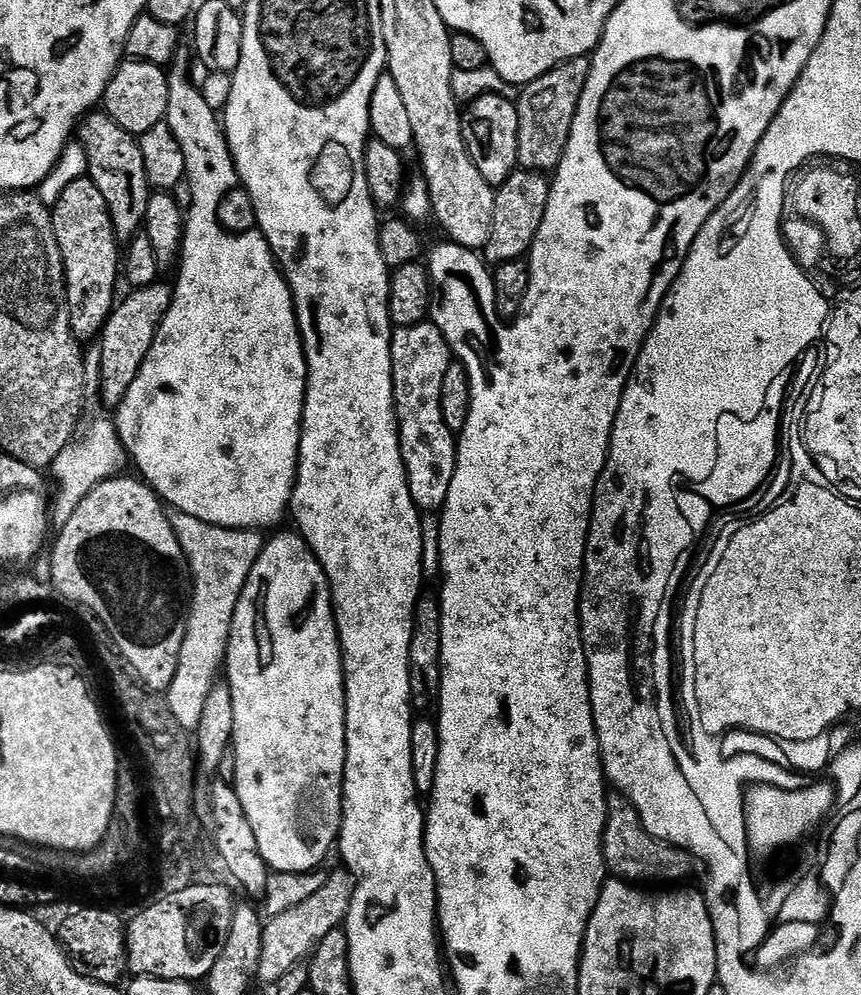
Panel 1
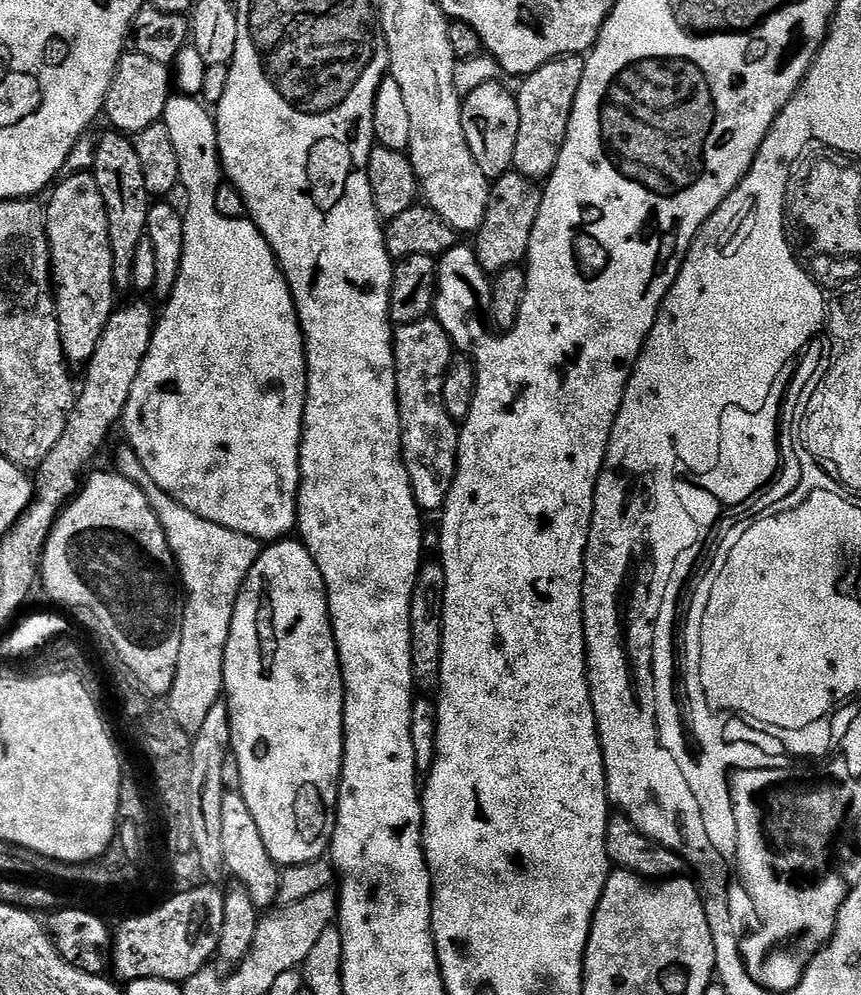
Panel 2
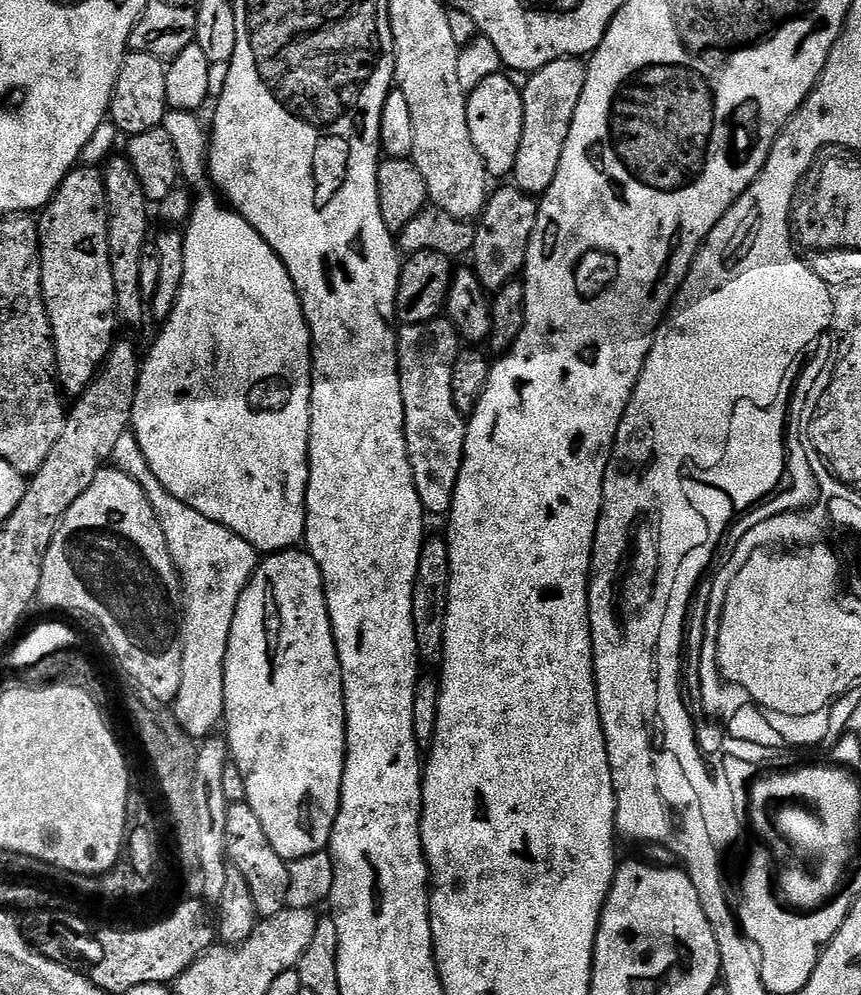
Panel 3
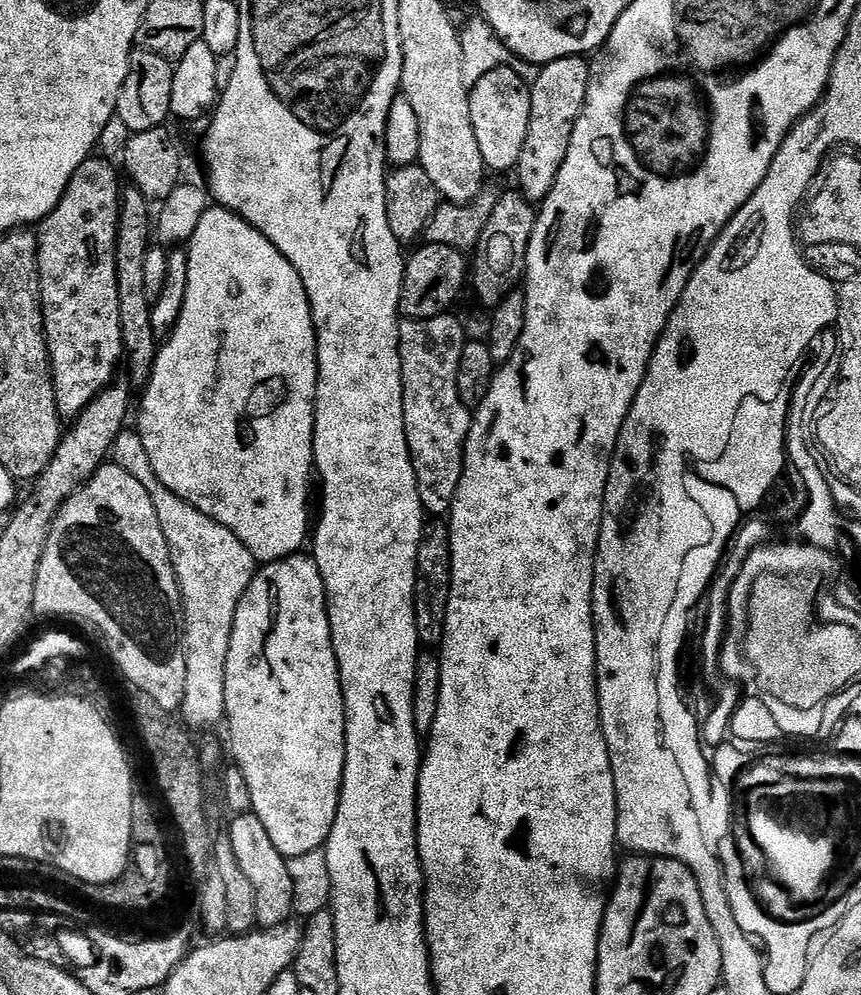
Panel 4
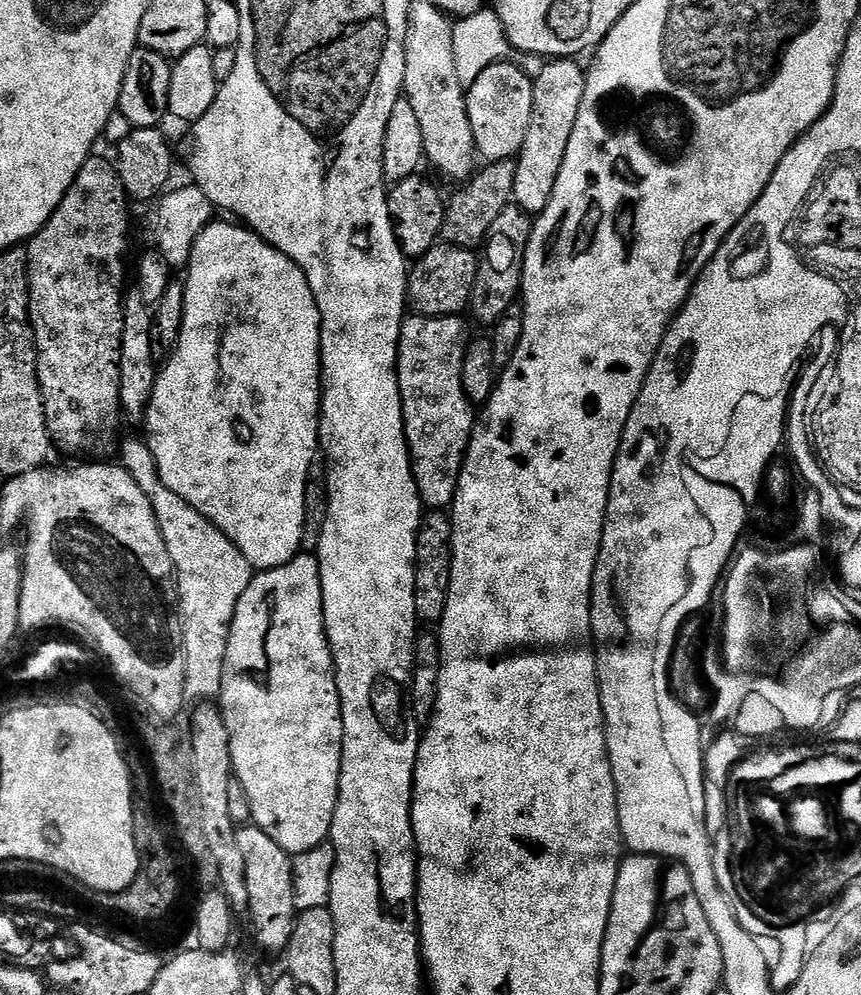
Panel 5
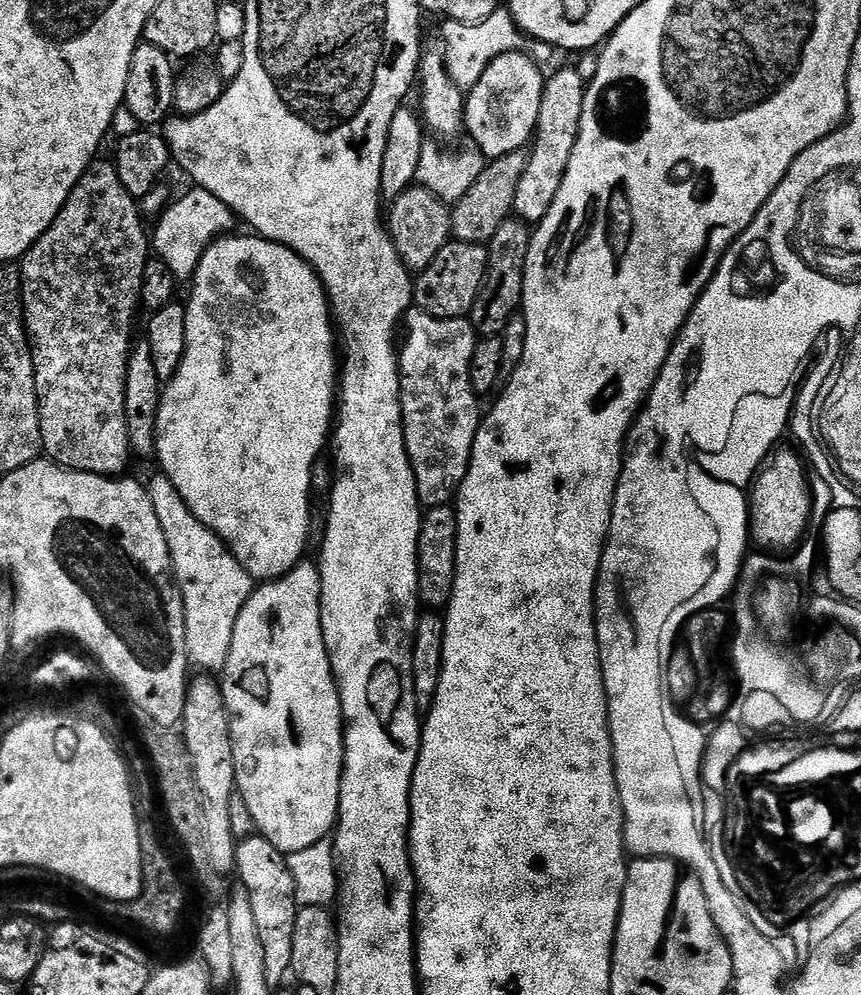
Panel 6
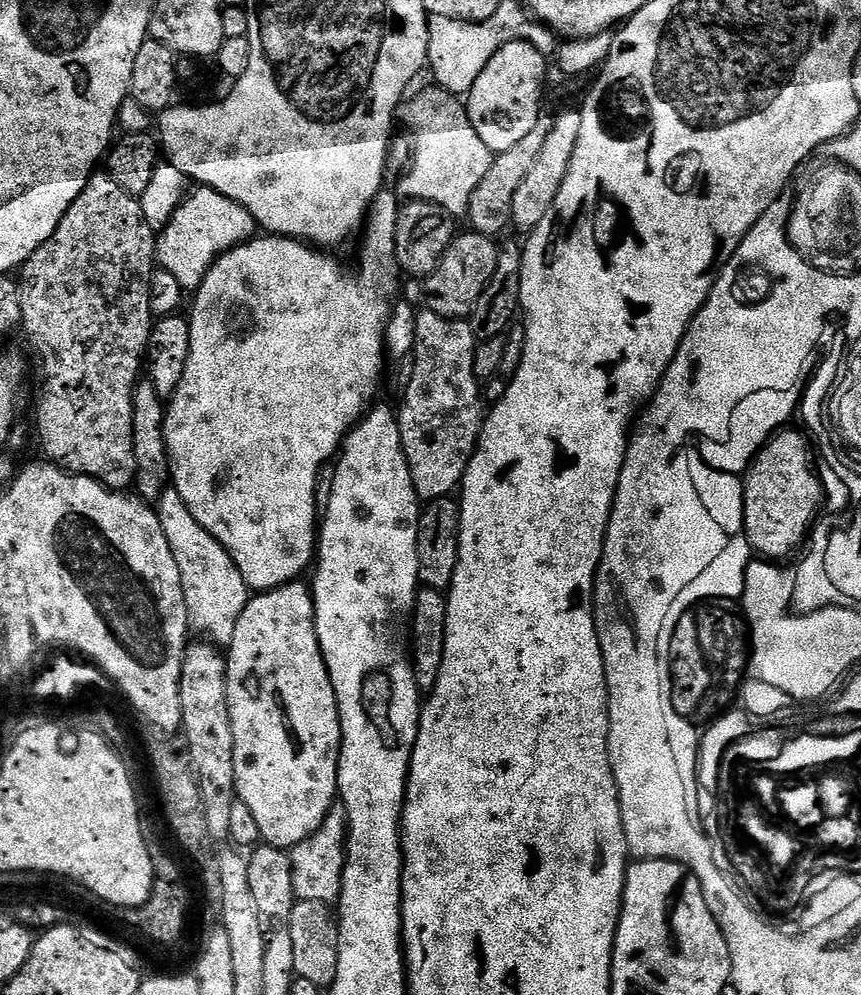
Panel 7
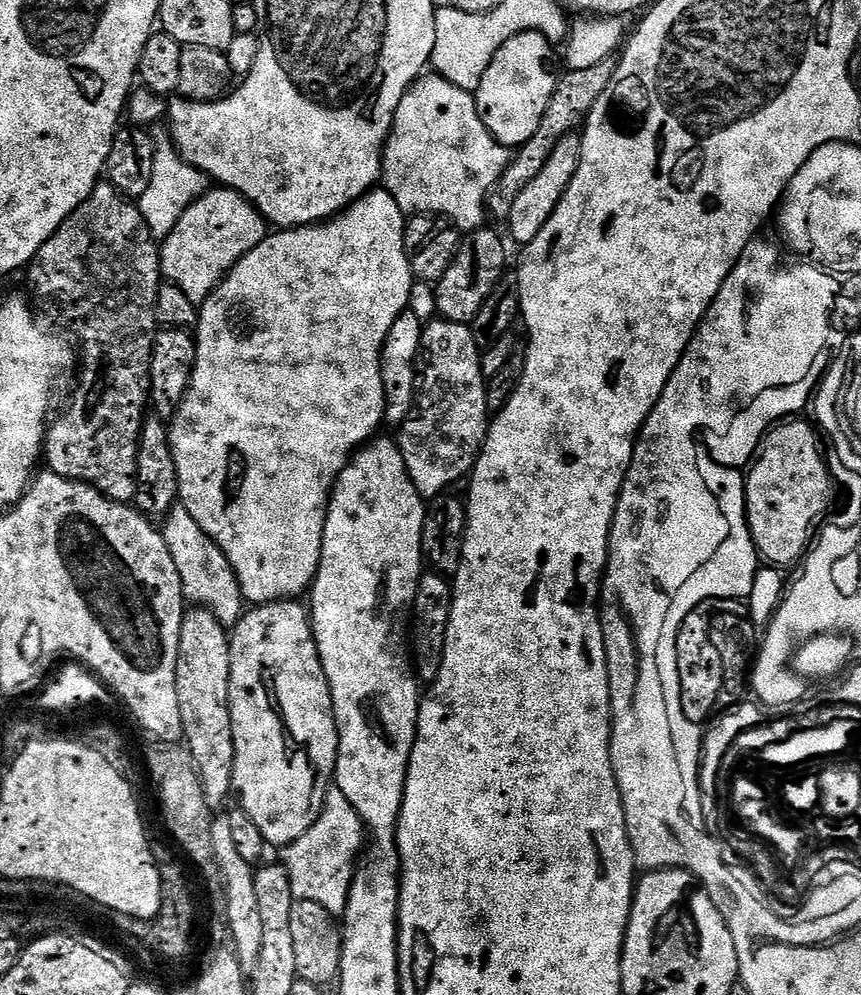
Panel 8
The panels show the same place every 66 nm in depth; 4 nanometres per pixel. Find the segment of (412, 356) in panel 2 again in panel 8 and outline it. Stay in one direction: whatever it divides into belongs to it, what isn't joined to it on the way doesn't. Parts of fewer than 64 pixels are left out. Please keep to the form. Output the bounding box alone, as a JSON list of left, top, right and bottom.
[398,318,490,502]

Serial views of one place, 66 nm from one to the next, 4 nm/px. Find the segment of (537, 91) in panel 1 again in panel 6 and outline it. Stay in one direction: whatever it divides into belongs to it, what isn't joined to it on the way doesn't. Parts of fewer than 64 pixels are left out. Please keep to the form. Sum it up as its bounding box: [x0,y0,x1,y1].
[514,68,585,226]

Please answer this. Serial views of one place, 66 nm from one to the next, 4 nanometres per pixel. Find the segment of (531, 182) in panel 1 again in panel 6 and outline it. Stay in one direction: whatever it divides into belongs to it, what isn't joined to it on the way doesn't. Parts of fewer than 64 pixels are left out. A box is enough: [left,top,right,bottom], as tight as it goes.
[470,218,533,337]

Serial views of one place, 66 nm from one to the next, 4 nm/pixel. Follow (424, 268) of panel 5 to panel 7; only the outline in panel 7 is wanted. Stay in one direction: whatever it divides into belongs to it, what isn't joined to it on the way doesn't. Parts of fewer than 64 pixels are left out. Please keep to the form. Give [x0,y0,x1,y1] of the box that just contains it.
[423,230,500,320]

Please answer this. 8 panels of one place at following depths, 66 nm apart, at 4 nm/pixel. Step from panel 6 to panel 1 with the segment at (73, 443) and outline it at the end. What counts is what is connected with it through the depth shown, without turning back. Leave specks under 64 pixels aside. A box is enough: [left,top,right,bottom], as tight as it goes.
[52,178,122,342]

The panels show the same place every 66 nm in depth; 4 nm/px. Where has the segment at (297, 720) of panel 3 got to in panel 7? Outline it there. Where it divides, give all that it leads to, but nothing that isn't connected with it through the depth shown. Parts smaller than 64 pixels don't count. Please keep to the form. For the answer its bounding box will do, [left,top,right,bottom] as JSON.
[226,582,340,849]

